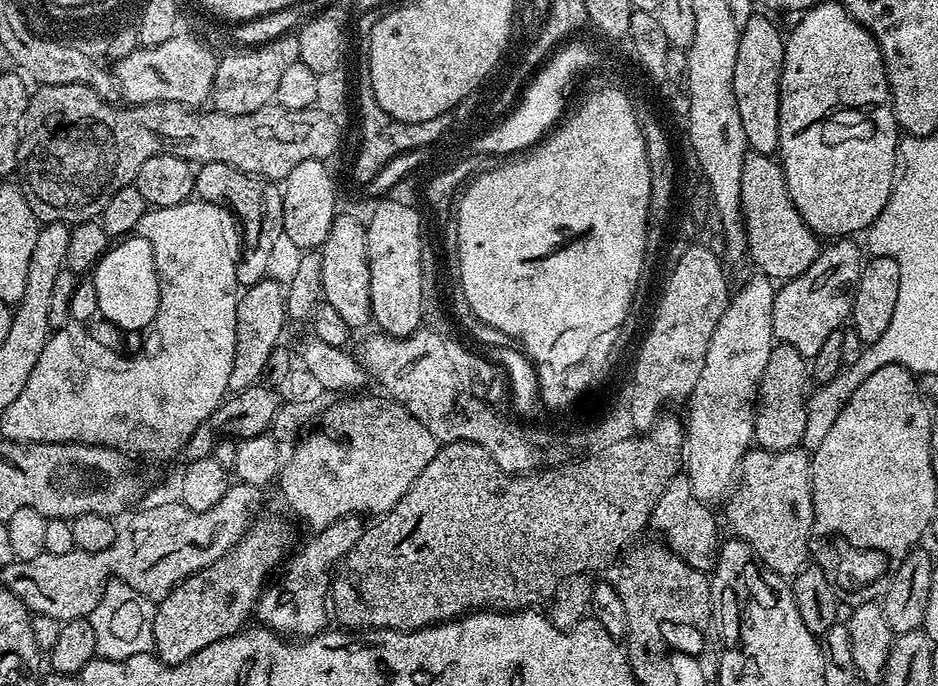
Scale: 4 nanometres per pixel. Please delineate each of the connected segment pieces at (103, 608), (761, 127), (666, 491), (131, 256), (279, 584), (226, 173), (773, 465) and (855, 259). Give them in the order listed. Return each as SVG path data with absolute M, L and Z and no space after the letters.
M109 580L90 617L94 626L97 657L102 660L127 660L143 652L151 653L154 649L155 613L156 604L138 594L134 586L124 580Z
M753 14L740 28L738 59L734 62L734 102L738 102L738 118L742 118L749 149L763 156L772 156L780 147L778 110L785 42L782 32L780 36L771 20L773 17L768 16Z
M678 474L662 490L658 502L654 502L654 510L650 517L651 527L656 527L656 532L661 541L682 562L686 562L699 572L708 574L716 567L718 549L722 543L722 536L716 533L716 520L707 503L699 500L694 495L694 486L690 486L687 475Z
M135 234L121 239L105 252L90 279L96 306L107 323L122 332L142 332L151 327L160 301L160 280L150 242Z
M359 515L335 520L322 531L309 535L309 540L300 549L297 547L291 553L290 559L275 577L277 580L273 579L265 587L260 593L260 600L256 603L254 616L255 619L260 619L257 621L263 627L272 632L278 632L285 638L317 636L329 627L330 585L334 569L358 542L358 538L362 538L366 524L365 521L360 520L363 519Z
M210 162L199 165L196 173L195 195L211 204L223 204L238 221L242 233L240 261L236 264L237 285L256 284L269 275L268 263L276 243L281 243L284 223L282 222L282 191L273 181L251 176L229 164Z
M753 447L744 455L738 483L727 497L727 504L731 535L735 539L745 540L761 564L785 578L795 577L806 567L814 533L812 465L809 453L803 447L785 452L767 452L765 448Z
M840 238L829 246L821 247L818 258L814 258L806 271L798 278L785 280L776 289L772 335L781 344L794 346L798 354L812 358L825 344L826 338L843 329L852 315L852 303L860 281L862 248L855 239Z

